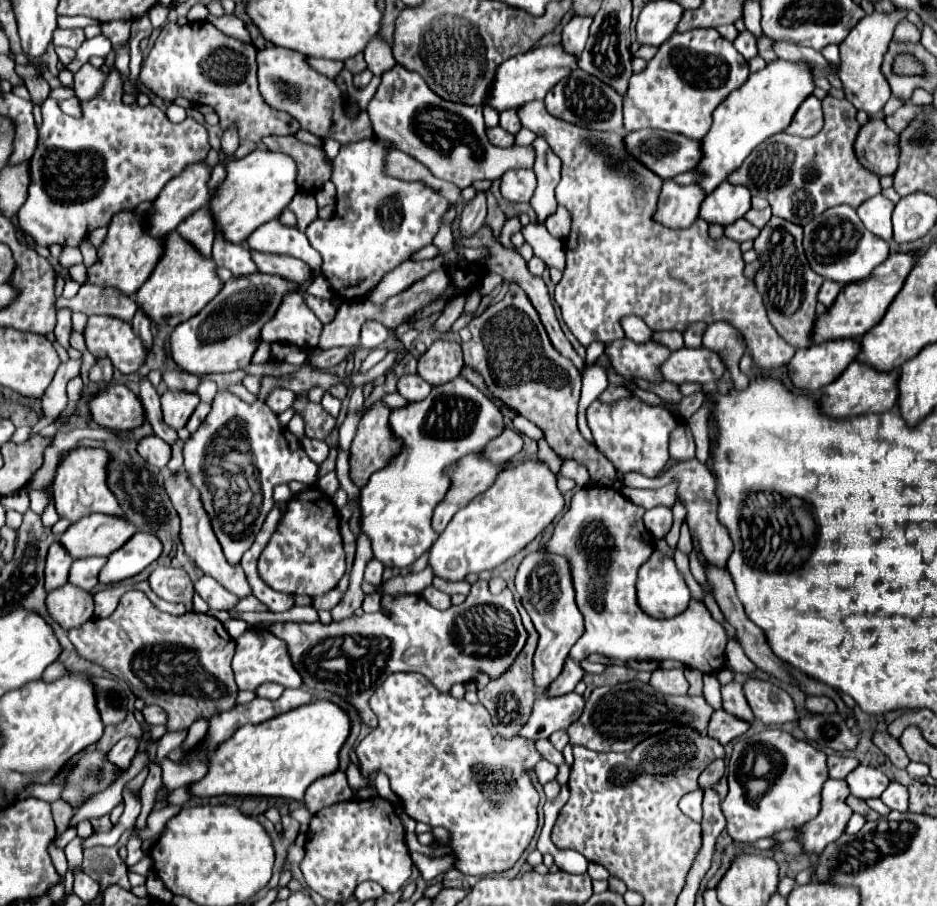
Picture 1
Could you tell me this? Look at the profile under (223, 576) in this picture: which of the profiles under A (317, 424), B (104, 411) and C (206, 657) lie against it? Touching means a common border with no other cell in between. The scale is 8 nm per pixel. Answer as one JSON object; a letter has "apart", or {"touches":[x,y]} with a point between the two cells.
{"A":"apart","B":"apart","C":"apart"}

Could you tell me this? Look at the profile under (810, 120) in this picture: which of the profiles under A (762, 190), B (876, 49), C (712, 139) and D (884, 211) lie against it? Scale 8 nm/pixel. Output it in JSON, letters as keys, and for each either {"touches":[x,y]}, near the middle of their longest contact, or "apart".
{"A":{"touches":[815,134]},"B":"apart","C":{"touches":[796,111]},"D":"apart"}

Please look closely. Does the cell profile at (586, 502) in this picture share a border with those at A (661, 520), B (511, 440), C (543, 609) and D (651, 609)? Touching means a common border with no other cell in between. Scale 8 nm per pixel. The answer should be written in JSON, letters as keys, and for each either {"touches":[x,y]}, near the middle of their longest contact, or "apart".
{"A":{"touches":[646,527]},"B":"apart","C":{"touches":[574,594]},"D":{"touches":[638,601]}}

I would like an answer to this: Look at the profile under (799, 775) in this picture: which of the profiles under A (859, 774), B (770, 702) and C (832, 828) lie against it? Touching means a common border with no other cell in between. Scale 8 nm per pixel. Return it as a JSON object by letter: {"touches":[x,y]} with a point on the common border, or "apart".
{"A":"apart","B":{"touches":[773,726]},"C":{"touches":[819,808]}}

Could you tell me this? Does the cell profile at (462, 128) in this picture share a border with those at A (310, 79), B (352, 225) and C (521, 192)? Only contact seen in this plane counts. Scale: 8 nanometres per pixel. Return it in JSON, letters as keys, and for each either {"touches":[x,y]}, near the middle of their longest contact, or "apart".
{"A":{"touches":[371,123]},"B":{"touches":[385,140]},"C":{"touches":[515,168]}}

